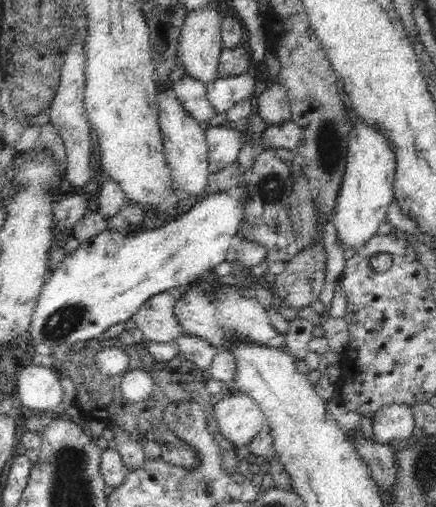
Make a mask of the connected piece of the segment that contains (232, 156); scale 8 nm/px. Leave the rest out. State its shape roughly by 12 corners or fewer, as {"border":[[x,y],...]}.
{"border":[[209,126],[209,170],[237,161],[243,146],[238,130]]}

